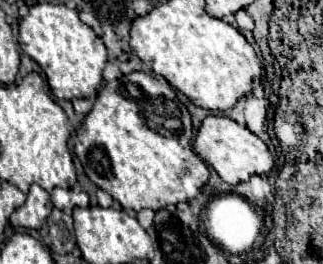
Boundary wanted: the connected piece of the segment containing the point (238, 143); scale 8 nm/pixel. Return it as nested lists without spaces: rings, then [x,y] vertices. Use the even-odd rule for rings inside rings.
[[[207,116],[195,136],[193,148],[207,164],[215,168],[215,172],[227,184],[247,182],[253,174],[267,174],[275,164],[267,144],[259,136],[249,132],[245,126],[239,126],[227,116]]]

